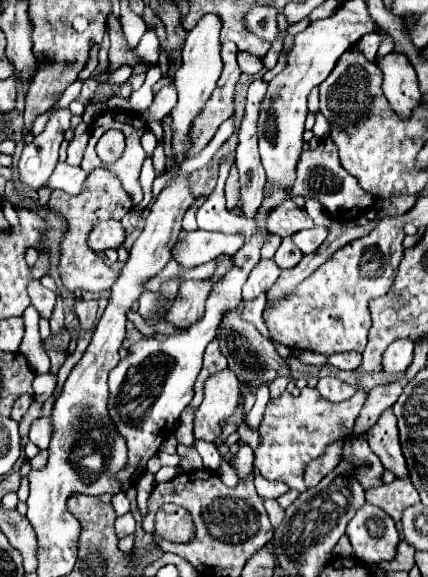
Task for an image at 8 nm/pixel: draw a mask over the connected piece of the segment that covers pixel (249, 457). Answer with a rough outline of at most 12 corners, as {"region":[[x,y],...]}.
{"region":[[241,444],[233,458],[233,468],[239,478],[253,470],[253,450]]}

